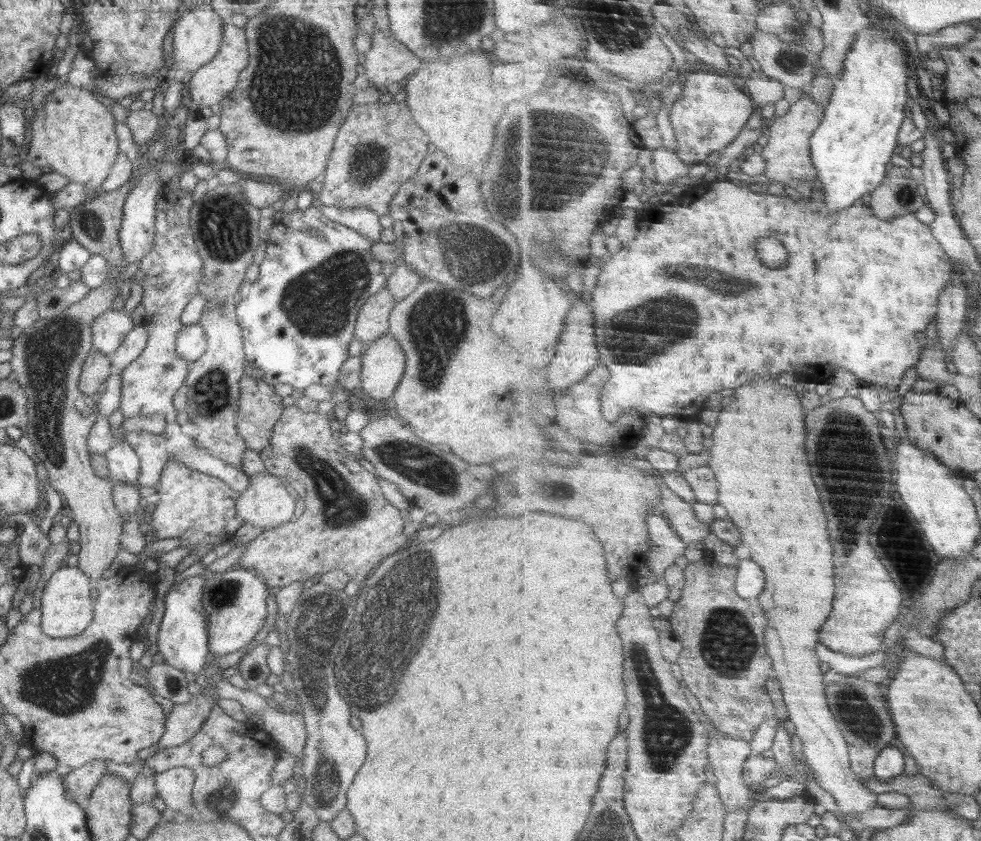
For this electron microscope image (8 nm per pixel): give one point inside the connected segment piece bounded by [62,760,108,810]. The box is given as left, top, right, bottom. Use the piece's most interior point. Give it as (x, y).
(80, 783)

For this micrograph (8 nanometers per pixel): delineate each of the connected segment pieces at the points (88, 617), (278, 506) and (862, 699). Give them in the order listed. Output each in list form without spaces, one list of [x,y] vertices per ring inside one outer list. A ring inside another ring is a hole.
[[[62,566],[52,573],[41,596],[40,625],[52,638],[68,638],[80,634],[93,619],[90,589],[93,583],[78,567]]]
[[[268,471],[252,475],[249,487],[236,499],[237,515],[244,524],[264,530],[290,522],[294,514],[294,498],[285,485],[281,477]]]
[[[851,675],[850,678],[842,681],[840,686],[838,683],[828,686],[830,706],[849,742],[853,770],[863,781],[876,777],[875,766],[880,754],[886,748],[898,743],[896,742],[896,734],[898,734],[896,724],[888,724],[888,722],[894,722],[888,703],[888,683],[878,683],[878,696],[883,696],[884,700],[878,700],[878,706],[874,708],[876,704],[872,702],[874,696],[866,696],[866,692],[862,694],[858,689],[862,688],[864,682],[866,680],[858,678],[857,675]]]

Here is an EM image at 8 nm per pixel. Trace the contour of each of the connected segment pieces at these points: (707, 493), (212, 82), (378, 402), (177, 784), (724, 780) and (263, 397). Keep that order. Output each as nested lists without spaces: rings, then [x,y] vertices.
[[[708,464],[684,472],[697,500],[711,505],[720,504],[720,481],[717,472]]]
[[[232,22],[224,23],[222,44],[216,53],[216,57],[210,64],[194,71],[194,75],[188,84],[190,98],[204,106],[210,107],[213,104],[220,104],[223,98],[236,86],[239,74],[242,69],[248,66],[248,62],[250,62],[250,55],[245,30],[233,25]]]
[[[389,334],[366,345],[361,355],[361,387],[375,406],[390,409],[391,398],[405,371],[405,354]]]
[[[178,766],[166,772],[154,774],[157,795],[167,808],[176,811],[179,820],[198,819],[192,808],[192,793],[195,783],[194,772],[190,768]]]
[[[720,728],[710,736],[714,736],[710,738],[710,760],[724,805],[729,813],[746,809],[754,796],[745,779],[745,765],[753,751],[751,742],[730,737]]]
[[[246,376],[240,380],[240,404],[238,404],[240,408],[237,412],[236,426],[248,449],[259,453],[270,442],[274,423],[281,417],[284,410],[281,400],[282,398],[274,392],[273,385],[263,379]]]

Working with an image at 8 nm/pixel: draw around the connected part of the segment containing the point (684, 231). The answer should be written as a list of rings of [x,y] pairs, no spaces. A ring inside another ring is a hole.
[[[709,179],[707,182],[694,185],[685,192],[681,201],[658,203],[652,207],[652,212],[648,214],[646,220],[639,220],[640,227],[636,238],[628,245],[624,245],[620,252],[614,254],[606,266],[602,266],[604,272],[600,276],[600,284],[594,292],[594,310],[598,312],[598,348],[602,348],[602,364],[610,366],[610,370],[614,372],[612,380],[606,384],[604,394],[602,394],[604,414],[610,422],[618,420],[624,410],[637,408],[637,406],[638,408],[646,406],[646,408],[650,408],[651,413],[656,412],[656,414],[662,414],[663,417],[680,417],[682,415],[697,417],[698,413],[705,408],[705,404],[712,394],[726,390],[726,388],[740,388],[740,386],[748,384],[748,378],[750,380],[760,380],[758,376],[766,378],[766,362],[768,362],[768,372],[772,376],[782,374],[784,358],[786,358],[786,370],[790,370],[790,372],[800,372],[802,366],[834,364],[834,360],[836,360],[838,368],[848,368],[868,382],[874,382],[874,384],[886,386],[886,388],[900,388],[908,370],[917,367],[922,360],[926,344],[922,344],[918,334],[926,332],[928,326],[937,321],[944,289],[950,287],[955,276],[963,275],[958,269],[960,265],[948,253],[945,253],[945,248],[933,233],[931,225],[918,220],[916,213],[895,219],[883,219],[870,205],[866,206],[863,199],[857,200],[854,208],[850,208],[850,210],[846,208],[846,210],[833,213],[827,203],[824,188],[815,192],[812,189],[808,196],[812,198],[812,202],[798,204],[794,198],[786,194],[752,192],[750,188],[738,186],[730,180],[714,181]],[[760,236],[774,236],[786,244],[786,248],[790,250],[790,266],[788,268],[772,270],[766,264],[754,264],[754,240],[758,240]],[[698,272],[708,272],[712,276],[706,274],[706,280],[702,280],[700,276],[696,276]]]

